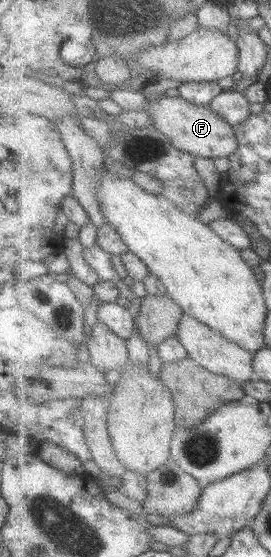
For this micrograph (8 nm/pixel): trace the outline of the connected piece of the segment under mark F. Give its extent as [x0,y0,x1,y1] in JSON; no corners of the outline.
[146,97,239,159]

